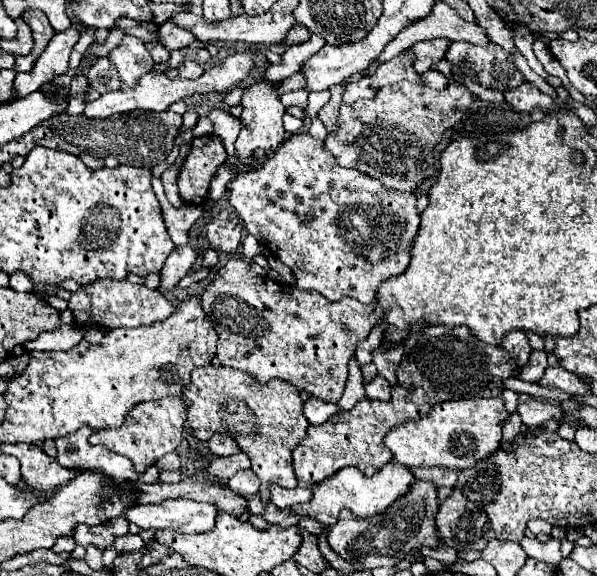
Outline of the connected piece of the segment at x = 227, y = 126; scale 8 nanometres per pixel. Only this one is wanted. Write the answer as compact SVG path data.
M211 109L209 119L211 119L213 125L215 125L215 131L213 131L213 133L215 133L217 137L221 137L221 141L223 141L223 145L225 145L225 151L227 151L227 161L225 161L225 163L233 165L233 163L235 163L235 139L237 139L239 129L241 129L239 119L233 117L233 115L231 115L229 111L225 111L225 109Z

